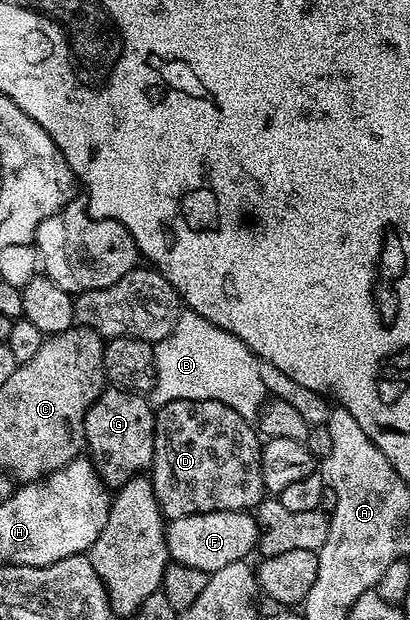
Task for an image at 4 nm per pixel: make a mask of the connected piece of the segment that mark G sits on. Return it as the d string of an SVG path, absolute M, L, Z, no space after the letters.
M106 389L102 395L88 409L86 414L85 446L98 475L107 488L123 487L135 475L141 475L154 461L154 416L155 408L141 394L121 389Z

